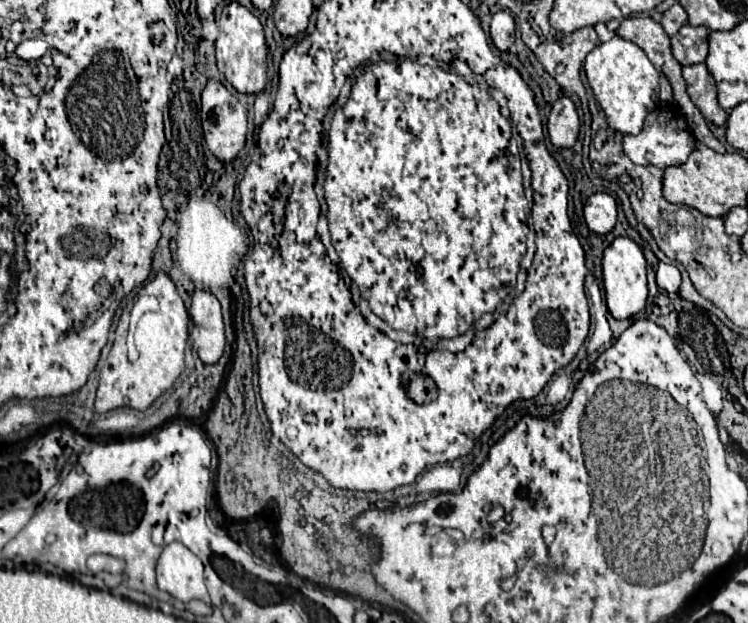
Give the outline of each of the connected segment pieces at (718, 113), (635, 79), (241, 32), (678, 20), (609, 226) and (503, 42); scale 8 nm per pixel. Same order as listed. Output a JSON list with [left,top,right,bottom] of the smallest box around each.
[[682,63,728,127],[586,35,660,135],[216,3,268,93],[662,5,688,37],[584,193,618,235],[490,11,514,51]]

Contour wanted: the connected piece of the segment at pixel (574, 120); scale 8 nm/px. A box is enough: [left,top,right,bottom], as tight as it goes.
[548,97,580,147]

